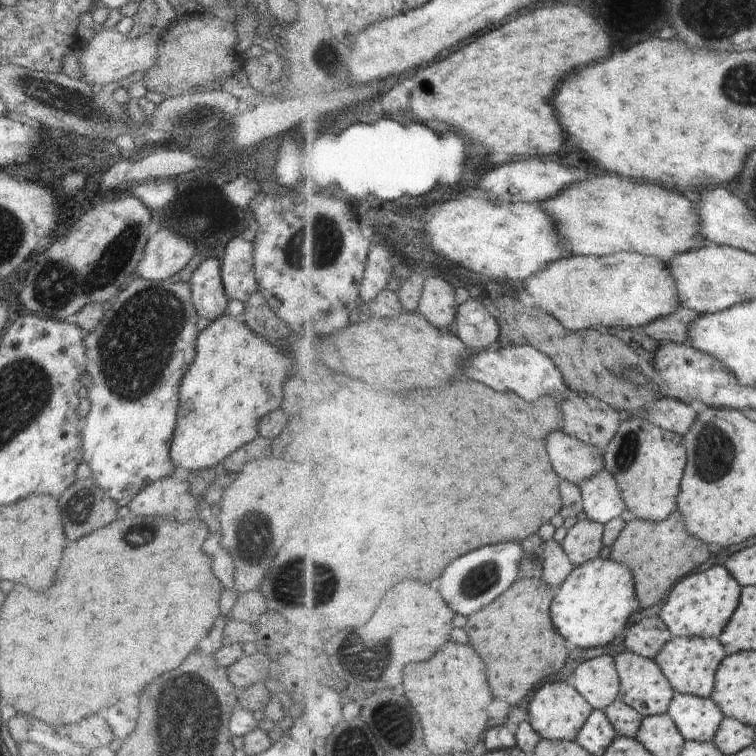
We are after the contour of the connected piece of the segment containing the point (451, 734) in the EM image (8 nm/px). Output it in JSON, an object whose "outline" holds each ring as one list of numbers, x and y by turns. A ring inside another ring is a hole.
{"outline":[[450,642,450,646,442,648,430,662,410,666,410,670,406,670,404,692,412,704,418,706,426,726,426,742,434,754,472,751,490,724,488,706,492,704,494,696,488,684,486,662,472,644]]}

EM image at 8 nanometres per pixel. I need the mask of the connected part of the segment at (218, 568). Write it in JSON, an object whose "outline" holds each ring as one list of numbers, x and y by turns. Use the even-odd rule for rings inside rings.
{"outline":[[212,526,209,537,204,541,202,550,210,556,212,572,222,582,224,589,234,589,234,565,227,549,219,543,221,531,219,526]]}

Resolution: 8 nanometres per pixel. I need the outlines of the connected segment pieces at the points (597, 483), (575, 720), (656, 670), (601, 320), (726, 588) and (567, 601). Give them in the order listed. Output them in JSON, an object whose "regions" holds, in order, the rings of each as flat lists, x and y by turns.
{"regions":[[[604,469,581,484,588,518,603,525,626,512,626,502,622,498,617,476,610,469]],[[565,682,546,684,530,704,532,710,531,723,544,739,576,742,581,736,581,730,593,714,593,704,575,686]],[[630,650,620,653,616,659,618,670,621,673,622,692,620,698,636,710,641,711,646,717,669,713,677,692,659,662]],[[630,251,605,257,574,254,567,259,562,259,562,262,554,262,550,270,526,281,521,293,528,293,531,298,536,298,538,306,546,306,546,311,552,312,552,315,557,316,566,328,573,331,593,329,600,324,608,328,616,328,616,326,646,328,678,312,683,306,679,286,676,277,671,273,670,266,658,257]],[[725,564,716,565,682,579,660,609,660,615,673,631,674,637,716,637,720,639,741,605,743,594,744,587,730,572,730,569]],[[598,557,592,562,576,565,554,599,554,622,558,630,578,646,606,646,627,633,628,622,634,614,634,602,639,600,636,598,636,586,632,570,616,560]]]}

